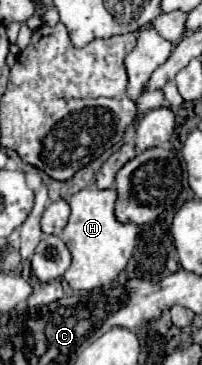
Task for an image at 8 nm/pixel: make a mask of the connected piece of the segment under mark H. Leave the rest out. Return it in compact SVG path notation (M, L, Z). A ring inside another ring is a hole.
M96 186L84 188L70 198L70 220L66 228L60 232L60 238L66 242L72 264L64 274L64 280L70 284L72 290L94 290L106 284L112 284L112 280L126 268L134 248L136 248L136 236L138 226L132 222L120 222L114 216L114 202L116 202L116 188L100 190Z

